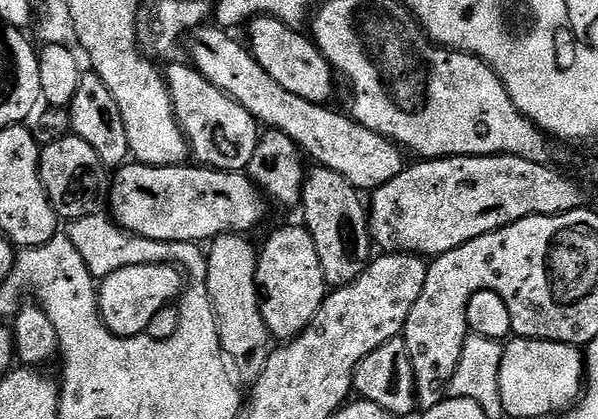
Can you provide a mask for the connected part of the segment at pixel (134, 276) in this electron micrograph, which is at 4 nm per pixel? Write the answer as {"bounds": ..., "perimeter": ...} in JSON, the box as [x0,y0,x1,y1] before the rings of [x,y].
{"bounds":[96,263,184,337],"perimeter":[[[165,263],[132,265],[112,273],[101,280],[96,291],[96,306],[106,322],[106,330],[114,337],[133,337],[141,335],[148,329],[148,321],[160,313],[160,309],[171,306],[184,290],[184,275],[177,267]]]}

